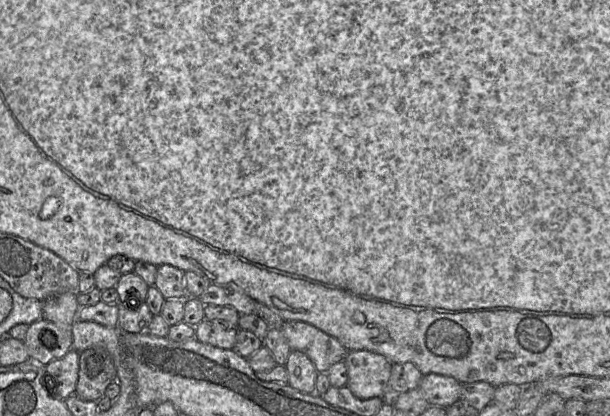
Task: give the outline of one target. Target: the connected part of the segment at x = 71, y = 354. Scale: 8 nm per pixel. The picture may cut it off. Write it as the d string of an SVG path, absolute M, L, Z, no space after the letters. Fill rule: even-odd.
M70 349L68 353L45 366L43 384L54 397L65 400L75 394L79 372L79 352Z

